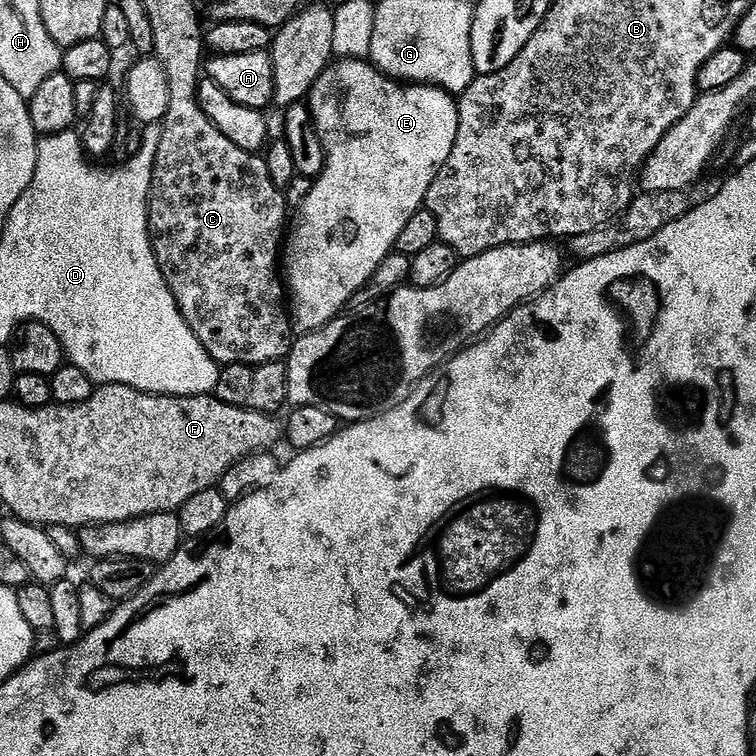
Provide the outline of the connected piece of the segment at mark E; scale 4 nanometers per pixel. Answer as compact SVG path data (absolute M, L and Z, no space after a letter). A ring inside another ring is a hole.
M341 59L333 63L320 75L318 82L312 87L310 93L310 107L312 117L316 123L316 129L320 135L320 141L324 147L325 161L324 168L320 175L315 177L310 194L298 205L297 214L290 224L290 231L286 236L286 247L282 252L282 272L286 277L286 288L290 293L290 319L292 327L297 333L317 332L324 328L329 322L335 320L349 307L352 295L359 293L367 284L369 278L382 266L385 258L392 255L398 236L406 227L406 222L414 218L414 214L419 208L425 207L428 191L446 158L454 150L454 142L458 138L458 122L460 121L460 106L457 97L453 93L446 92L442 88L437 88L435 84L414 84L411 82L401 83L392 79L391 76L384 75L375 64L367 59Z

